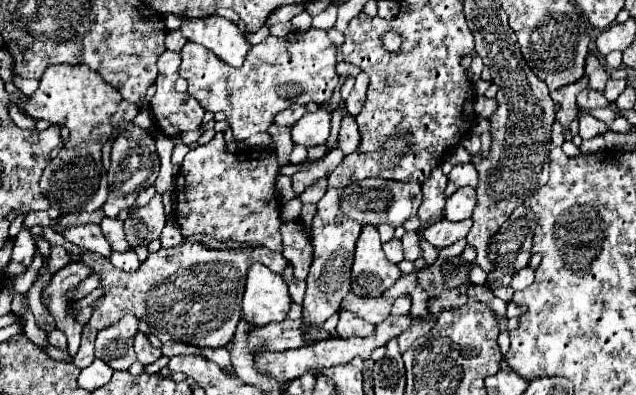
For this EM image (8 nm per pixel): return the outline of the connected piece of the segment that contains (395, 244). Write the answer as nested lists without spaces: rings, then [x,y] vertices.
[[[392,238],[390,242],[386,242],[384,244],[384,252],[386,252],[386,258],[390,262],[394,262],[394,264],[398,264],[400,260],[404,260],[402,258],[402,242],[398,238]]]

